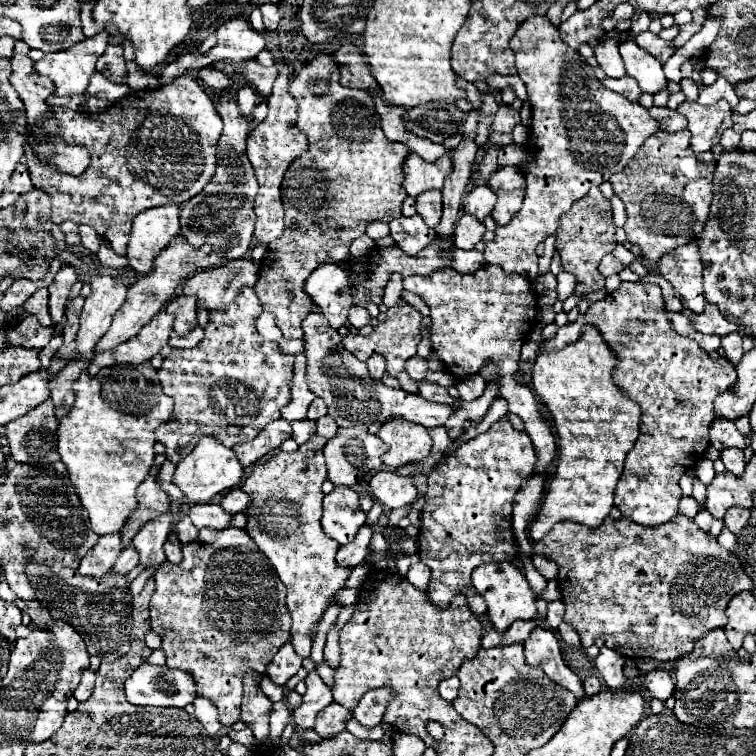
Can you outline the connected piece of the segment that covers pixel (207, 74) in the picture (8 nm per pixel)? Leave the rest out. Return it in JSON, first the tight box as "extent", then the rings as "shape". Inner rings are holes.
{"extent":[198,66,232,92],"shape":[[[212,66],[200,68],[198,78],[200,78],[206,86],[210,86],[212,90],[216,90],[216,92],[220,92],[220,90],[232,86],[232,78],[226,78],[220,70],[216,70],[216,68],[212,68]]]}

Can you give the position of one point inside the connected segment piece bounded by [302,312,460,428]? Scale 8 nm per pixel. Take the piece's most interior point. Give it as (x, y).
(343, 381)

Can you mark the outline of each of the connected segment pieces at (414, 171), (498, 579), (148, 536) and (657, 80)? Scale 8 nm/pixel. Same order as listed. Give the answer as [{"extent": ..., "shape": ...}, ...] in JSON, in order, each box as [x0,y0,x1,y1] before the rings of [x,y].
[{"extent":[404,152,452,198],"shape":[[[414,152],[408,154],[408,158],[404,160],[404,190],[408,192],[408,196],[416,198],[420,192],[426,190],[442,190],[444,184],[444,176],[452,170],[452,162],[450,156],[440,156],[440,160],[436,162],[424,162],[420,156],[416,156]]]},{"extent":[472,562,536,632],"shape":[[[494,562],[484,564],[472,572],[472,586],[484,596],[488,604],[488,618],[498,632],[504,632],[514,620],[532,620],[536,616],[536,596],[526,576],[512,562]]]},{"extent":[132,510,174,570],"shape":[[[168,510],[166,514],[148,520],[148,524],[144,524],[144,528],[140,528],[138,534],[134,536],[132,544],[140,552],[140,564],[144,564],[146,570],[154,570],[162,562],[166,562],[162,546],[172,530],[174,530],[174,516]]]},{"extent":[620,40,668,94],"shape":[[[634,40],[620,44],[620,56],[626,64],[626,74],[632,76],[644,92],[656,94],[658,90],[666,88],[668,80],[664,76],[662,64],[654,56],[646,54]]]}]

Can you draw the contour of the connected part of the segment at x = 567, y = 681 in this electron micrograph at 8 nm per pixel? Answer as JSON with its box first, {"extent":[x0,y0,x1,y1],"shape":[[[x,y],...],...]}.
{"extent":[524,628,584,700],"shape":[[[536,628],[530,638],[524,642],[524,652],[526,652],[526,662],[534,668],[544,670],[550,680],[554,680],[556,684],[568,688],[570,692],[574,692],[576,700],[584,698],[582,694],[582,682],[580,678],[564,664],[562,660],[562,652],[560,652],[560,642],[554,636],[552,630],[544,630],[544,628]]]}

